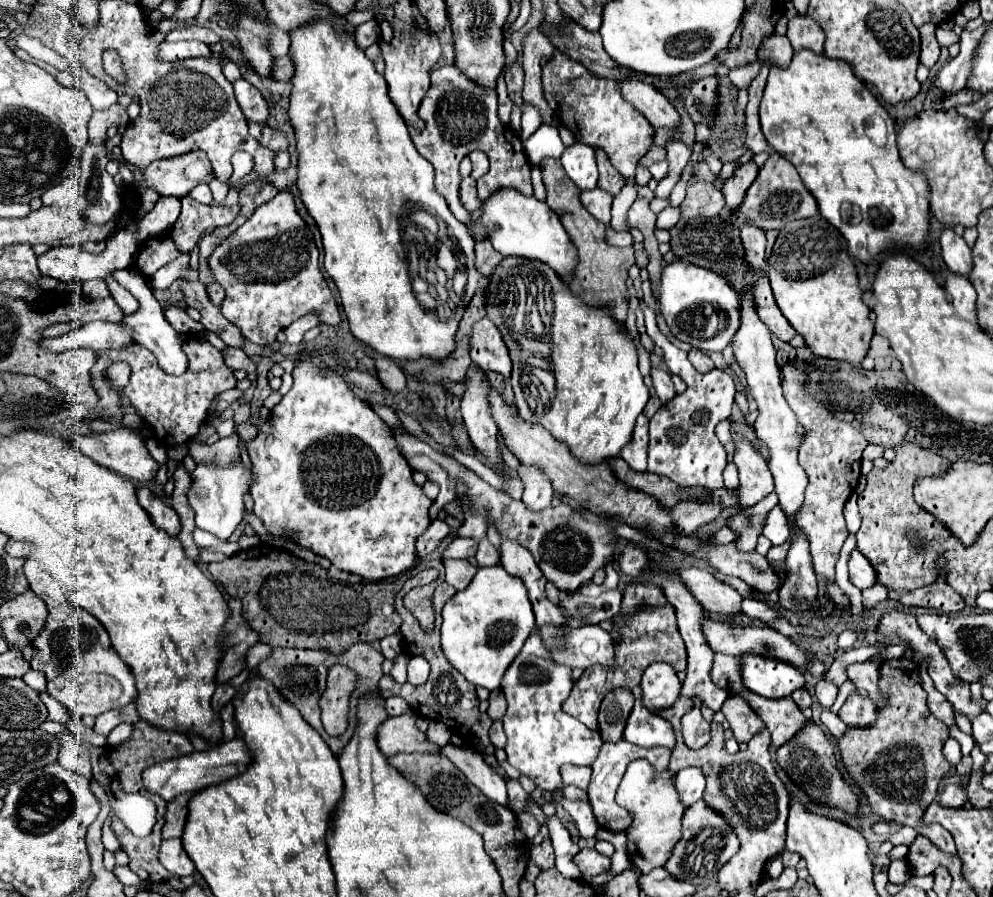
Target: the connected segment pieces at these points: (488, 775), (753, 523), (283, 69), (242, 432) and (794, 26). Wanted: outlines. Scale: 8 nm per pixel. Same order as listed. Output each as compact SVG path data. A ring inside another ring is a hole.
M454 745L442 747L444 757L448 757L488 799L508 805L508 793L506 793L506 781L502 775L498 775L492 767L484 763L484 759L470 749L460 749Z
M772 493L772 497L766 497L764 501L756 503L754 507L744 507L736 515L728 517L728 527L738 535L734 543L740 551L750 553L756 549L758 537L762 535L766 515L774 505L778 505L776 493Z
M280 57L274 61L274 67L272 67L272 79L274 81L288 81L292 77L292 61L290 57Z
M240 423L236 429L238 429L238 437L242 441L252 441L252 437L256 437L256 433L258 433L258 427L252 423Z
M796 15L788 21L788 39L794 51L812 49L814 53L822 53L824 49L824 31L808 15Z

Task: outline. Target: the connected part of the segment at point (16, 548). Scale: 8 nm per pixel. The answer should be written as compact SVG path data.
M8 541L6 543L6 553L12 557L28 557L30 555L30 543L22 543L22 541Z

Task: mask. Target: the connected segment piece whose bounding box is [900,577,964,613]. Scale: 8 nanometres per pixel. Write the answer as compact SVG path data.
M938 577L932 585L924 585L920 589L914 589L912 593L906 593L904 597L900 597L900 603L914 607L930 607L942 613L956 613L964 609L962 597L946 583L944 577Z

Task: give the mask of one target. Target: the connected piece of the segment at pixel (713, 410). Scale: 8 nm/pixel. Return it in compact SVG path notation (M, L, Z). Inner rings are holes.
M644 309L646 317L646 333L654 339L658 347L664 349L664 359L668 369L674 375L680 375L688 389L676 395L670 403L662 405L650 417L650 443L648 443L648 471L656 475L664 475L680 487L694 487L700 485L708 491L722 487L722 471L726 467L726 451L714 435L714 427L732 415L734 405L734 381L730 373L712 369L708 373L698 373L688 357L686 351L678 349L668 341L666 335L660 333L656 325L656 315L652 309Z

